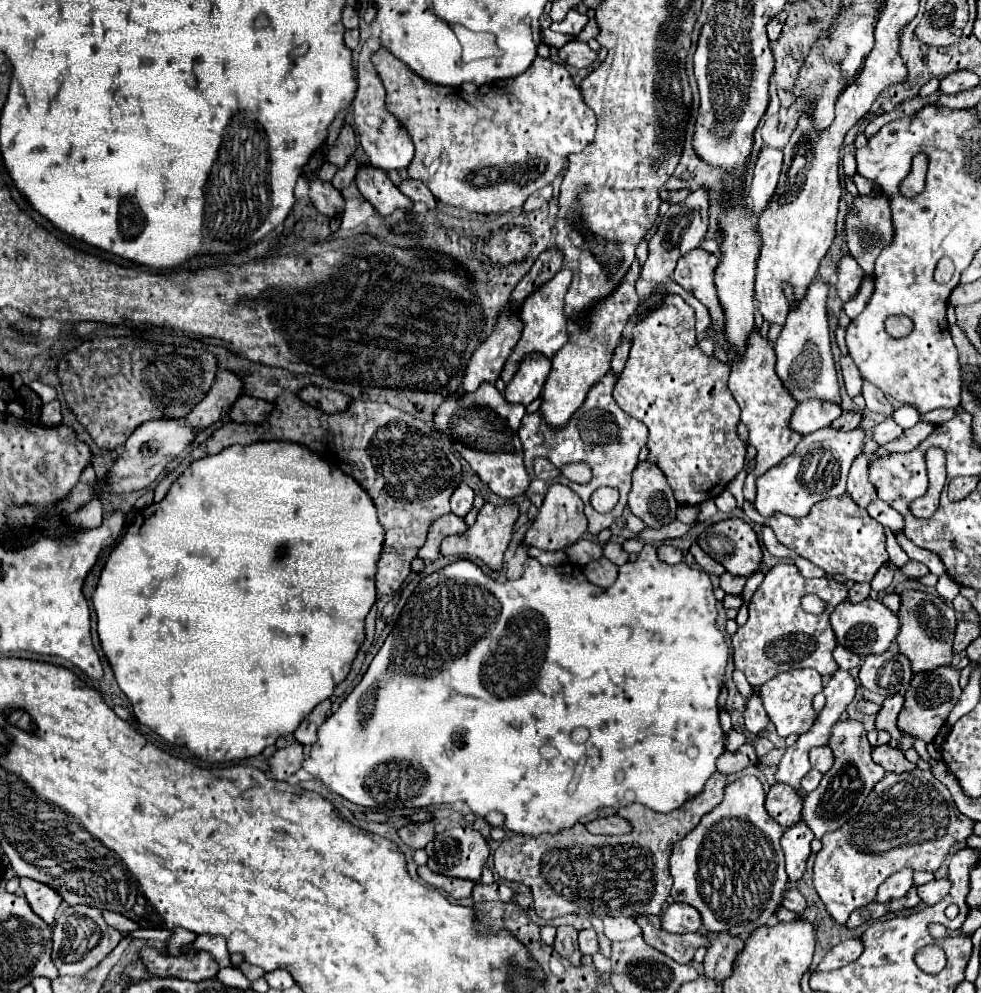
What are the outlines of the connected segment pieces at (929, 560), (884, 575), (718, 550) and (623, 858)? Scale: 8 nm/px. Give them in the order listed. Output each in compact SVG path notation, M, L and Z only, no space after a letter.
M899 535L899 537L897 537L897 543L899 543L899 545L901 545L901 549L909 555L909 559L919 561L919 563L923 563L923 565L927 565L927 567L929 567L929 571L931 571L933 575L941 577L941 575L945 573L945 565L941 563L941 559L939 559L935 553L931 553L931 551L927 551L927 549L921 549L921 547L913 545L905 535Z
M895 566L881 567L871 582L872 589L878 593L884 591L893 580L896 569L897 567Z
M725 519L721 523L715 523L711 527L707 527L699 539L697 545L717 563L721 563L727 573L737 575L737 577L751 577L763 563L763 553L761 553L761 545L759 539L755 535L755 531L751 529L749 523L745 523L743 519Z
M715 771L701 795L665 815L639 803L619 809L617 815L631 823L631 833L625 835L593 835L581 823L559 831L559 835L513 835L495 849L493 867L501 879L531 887L533 909L541 919L555 919L567 913L613 917L659 915L673 885L669 875L671 849L675 841L699 825L705 813L721 803L725 783L727 775Z

